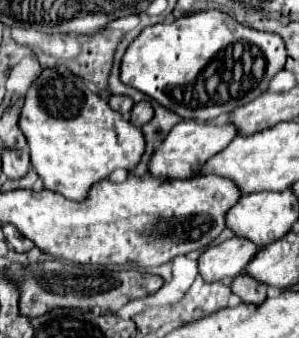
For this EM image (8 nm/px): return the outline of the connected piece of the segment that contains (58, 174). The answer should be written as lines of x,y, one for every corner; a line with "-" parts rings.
44,70
38,80
30,86
22,116
18,122
20,130
24,132
28,146
30,146
30,160
32,168
38,172
38,176
44,180
44,186
48,190
60,192
70,200
84,200
90,192
90,186
94,182
100,182
108,178
116,168
134,170
146,150
146,140
142,138
142,130
130,124
122,118
120,112
112,110
106,100
102,100
86,80
76,78
70,72
56,72
56,70

